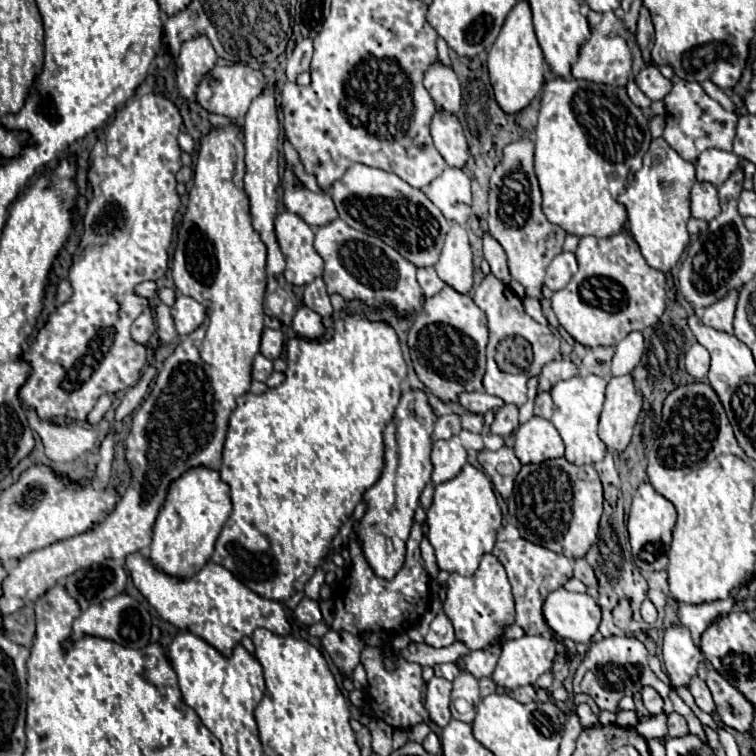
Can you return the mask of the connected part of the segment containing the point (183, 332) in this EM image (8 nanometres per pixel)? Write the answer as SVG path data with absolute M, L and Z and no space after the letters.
M180 294L172 306L172 318L178 334L184 338L192 334L206 318L206 308L190 296Z

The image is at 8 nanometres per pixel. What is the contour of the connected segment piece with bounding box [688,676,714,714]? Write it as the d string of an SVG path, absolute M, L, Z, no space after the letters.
M692 676L692 678L690 678L690 684L688 684L688 690L692 692L696 704L698 704L704 712L708 712L708 714L714 712L714 700L712 700L710 690L708 690L708 686L706 686L704 680L700 680L698 676Z

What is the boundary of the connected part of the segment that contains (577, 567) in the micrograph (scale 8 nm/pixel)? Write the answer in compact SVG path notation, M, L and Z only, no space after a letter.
M584 558L574 560L574 578L578 578L580 582L584 582L586 586L596 588L596 578L594 578L594 572L592 572L592 568L586 564L586 560L584 560Z

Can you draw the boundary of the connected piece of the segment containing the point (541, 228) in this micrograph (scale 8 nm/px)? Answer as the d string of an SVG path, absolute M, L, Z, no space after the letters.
M528 134L522 136L522 140L512 142L504 148L504 158L496 166L490 178L488 226L490 226L490 234L500 242L500 246L508 256L510 276L526 288L526 298L524 298L526 314L530 314L540 324L548 324L540 304L544 298L542 296L544 270L552 262L552 258L562 252L566 232L562 226L548 222L548 218L542 212L542 192L534 174L532 156L534 156L534 144Z

